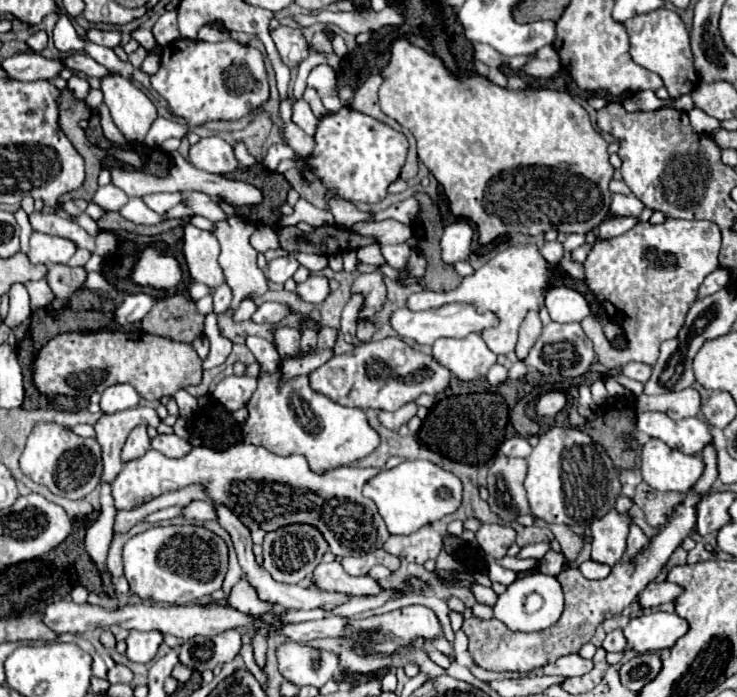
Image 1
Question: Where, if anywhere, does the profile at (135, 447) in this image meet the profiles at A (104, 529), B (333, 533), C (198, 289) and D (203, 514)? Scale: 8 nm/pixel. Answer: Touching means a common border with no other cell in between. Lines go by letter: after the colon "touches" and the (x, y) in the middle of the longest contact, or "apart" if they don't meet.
A: apart
B: touches (139, 456)
C: apart
D: apart

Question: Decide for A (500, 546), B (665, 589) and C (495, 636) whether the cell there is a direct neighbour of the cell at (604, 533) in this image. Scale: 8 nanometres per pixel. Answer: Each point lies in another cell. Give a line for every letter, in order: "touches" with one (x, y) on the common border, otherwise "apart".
A: apart
B: apart
C: touches (618, 560)

